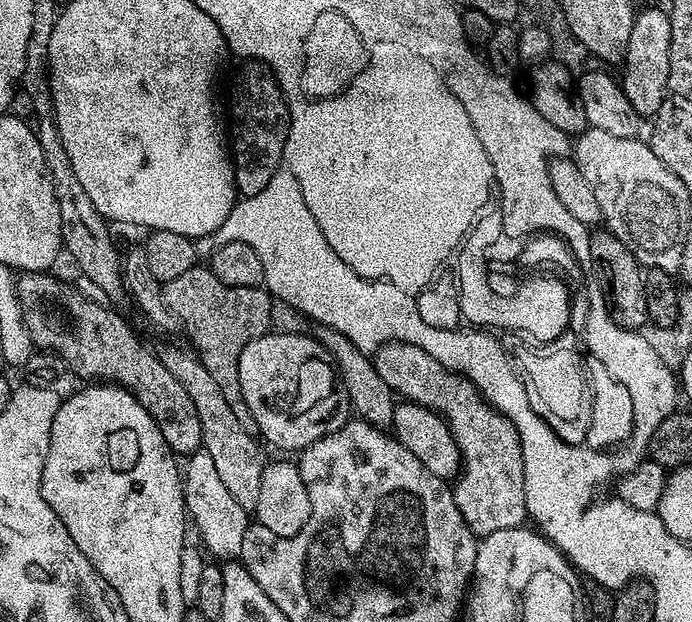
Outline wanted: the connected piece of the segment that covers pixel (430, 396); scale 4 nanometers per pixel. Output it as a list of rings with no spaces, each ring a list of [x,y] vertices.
[[[447,372],[444,376],[396,376],[392,379],[392,391],[397,397],[413,404],[420,404],[436,412],[448,424],[450,434],[460,451],[460,471],[451,485],[452,497],[466,522],[466,526],[477,538],[494,534],[494,530],[510,530],[521,527],[528,516],[526,506],[526,472],[524,456],[526,449],[520,444],[516,425],[485,402],[480,392],[463,376]]]

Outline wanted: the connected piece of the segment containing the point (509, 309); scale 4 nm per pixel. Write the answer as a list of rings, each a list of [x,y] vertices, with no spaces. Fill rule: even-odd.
[[[467,246],[461,247],[455,257],[455,264],[454,275],[459,292],[460,314],[467,323],[476,323],[478,328],[501,327],[502,330],[522,330],[522,334],[531,334],[534,339],[542,342],[562,334],[564,316],[568,316],[568,300],[564,300],[564,288],[560,288],[556,280],[532,280],[532,284],[528,284],[528,288],[520,288],[520,292],[512,296],[512,300],[503,300],[501,294],[488,291],[485,284],[480,284],[480,272],[476,272],[478,251],[470,250]]]

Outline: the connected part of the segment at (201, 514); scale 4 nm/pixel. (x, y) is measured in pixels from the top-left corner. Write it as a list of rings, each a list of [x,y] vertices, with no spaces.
[[[201,448],[185,463],[182,479],[184,481],[184,505],[189,519],[194,520],[204,542],[205,551],[218,560],[237,559],[242,550],[242,539],[250,523],[247,509],[239,506],[230,495],[230,490],[222,483],[215,469],[214,458]]]

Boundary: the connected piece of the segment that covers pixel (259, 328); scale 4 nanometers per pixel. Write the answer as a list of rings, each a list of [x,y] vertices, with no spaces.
[[[208,266],[186,270],[186,274],[163,285],[163,289],[165,306],[172,312],[175,323],[184,327],[189,340],[187,343],[206,366],[217,387],[220,387],[234,418],[238,418],[246,434],[259,437],[260,431],[250,414],[250,406],[246,406],[246,398],[242,395],[240,355],[250,342],[254,342],[254,338],[264,336],[272,328],[274,300],[268,289],[263,286],[226,286],[226,282],[218,282],[218,278]]]

